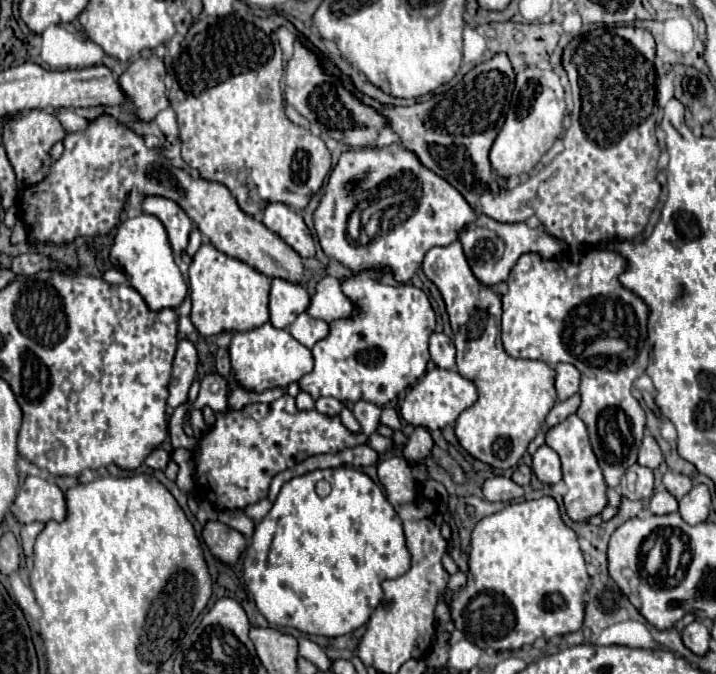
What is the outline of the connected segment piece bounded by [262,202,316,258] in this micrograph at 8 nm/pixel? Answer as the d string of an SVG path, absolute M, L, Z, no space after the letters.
M274 202L264 208L264 226L278 234L288 246L292 246L302 258L316 256L316 246L302 216L292 212L286 204Z

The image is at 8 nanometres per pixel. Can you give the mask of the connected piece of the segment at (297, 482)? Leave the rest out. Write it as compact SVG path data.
M342 466L342 468L330 468L330 470L314 470L306 476L294 478L292 482L282 486L282 490L278 494L278 500L274 502L272 510L266 514L266 518L254 530L252 544L246 550L246 558L244 558L244 580L246 580L248 590L254 596L258 612L270 622L272 628L296 628L296 630L306 632L306 634L338 638L338 636L354 632L356 628L360 628L362 624L368 622L370 614L374 612L374 608L382 600L382 582L400 578L408 570L408 566L410 566L410 554L408 554L406 544L404 544L404 532L402 532L402 522L400 522L398 514L394 512L394 508L390 506L390 502L382 494L382 490L366 474Z

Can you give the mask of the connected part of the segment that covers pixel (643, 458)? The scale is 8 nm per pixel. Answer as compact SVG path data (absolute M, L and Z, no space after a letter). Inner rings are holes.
M646 436L640 446L640 452L638 452L638 464L646 466L650 470L656 470L660 466L660 462L662 462L662 454L660 454L656 440L652 436Z

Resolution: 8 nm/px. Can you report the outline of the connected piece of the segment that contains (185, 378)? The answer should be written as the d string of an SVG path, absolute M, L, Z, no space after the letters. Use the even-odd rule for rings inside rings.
M180 340L174 356L174 364L172 364L172 380L168 386L170 390L168 406L178 408L188 400L188 390L196 378L196 368L198 368L198 356L196 356L194 344L190 340Z

